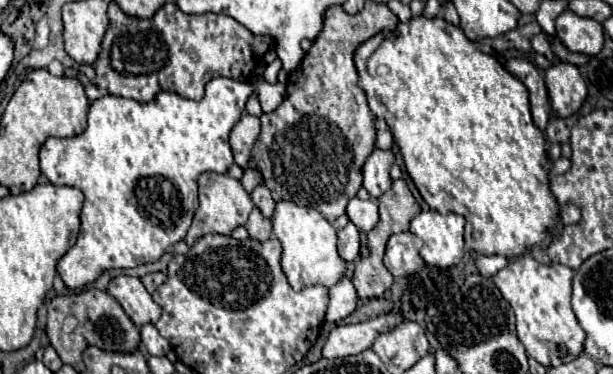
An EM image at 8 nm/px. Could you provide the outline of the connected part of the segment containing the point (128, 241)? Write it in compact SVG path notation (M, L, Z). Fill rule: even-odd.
M212 78L208 84L206 84L206 96L202 100L188 100L188 98L180 98L178 94L174 92L158 92L156 98L152 102L136 102L132 98L120 98L120 96L104 96L104 98L98 98L90 104L90 110L88 110L88 126L86 130L80 134L80 136L74 136L74 138L48 138L44 142L44 146L40 148L40 168L42 168L42 174L48 178L48 182L54 182L54 184L68 184L68 186L76 186L84 192L86 196L86 202L84 202L84 208L82 208L82 214L80 214L80 220L82 220L82 226L80 226L80 232L78 232L78 238L74 242L74 246L70 246L70 250L58 260L58 274L60 278L64 280L64 284L68 288L80 288L84 284L90 284L94 282L104 270L108 268L134 268L134 266L140 266L140 264L146 264L146 262L156 262L164 250L168 246L174 246L176 242L184 240L186 236L186 230L192 222L192 216L194 216L194 210L198 206L198 176L202 172L218 172L218 174L224 174L230 166L232 166L232 152L230 152L230 146L228 146L228 132L232 130L232 126L240 120L242 112L244 112L244 104L248 100L248 96L256 94L259 96L260 102L263 102L263 112L270 114L272 110L278 110L280 108L280 102L284 102L286 98L286 84L278 82L278 84L268 84L268 82L262 80L259 89L256 89L250 82L236 82L236 80L230 80L230 78Z

